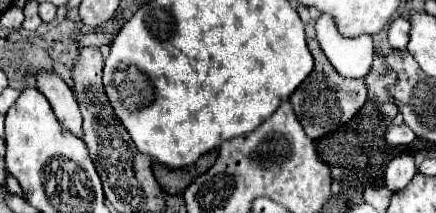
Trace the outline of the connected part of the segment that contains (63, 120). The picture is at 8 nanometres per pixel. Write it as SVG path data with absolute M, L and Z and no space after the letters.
M38 70L34 76L36 76L36 88L46 96L60 124L74 134L80 134L82 114L68 84L56 72L50 70Z

